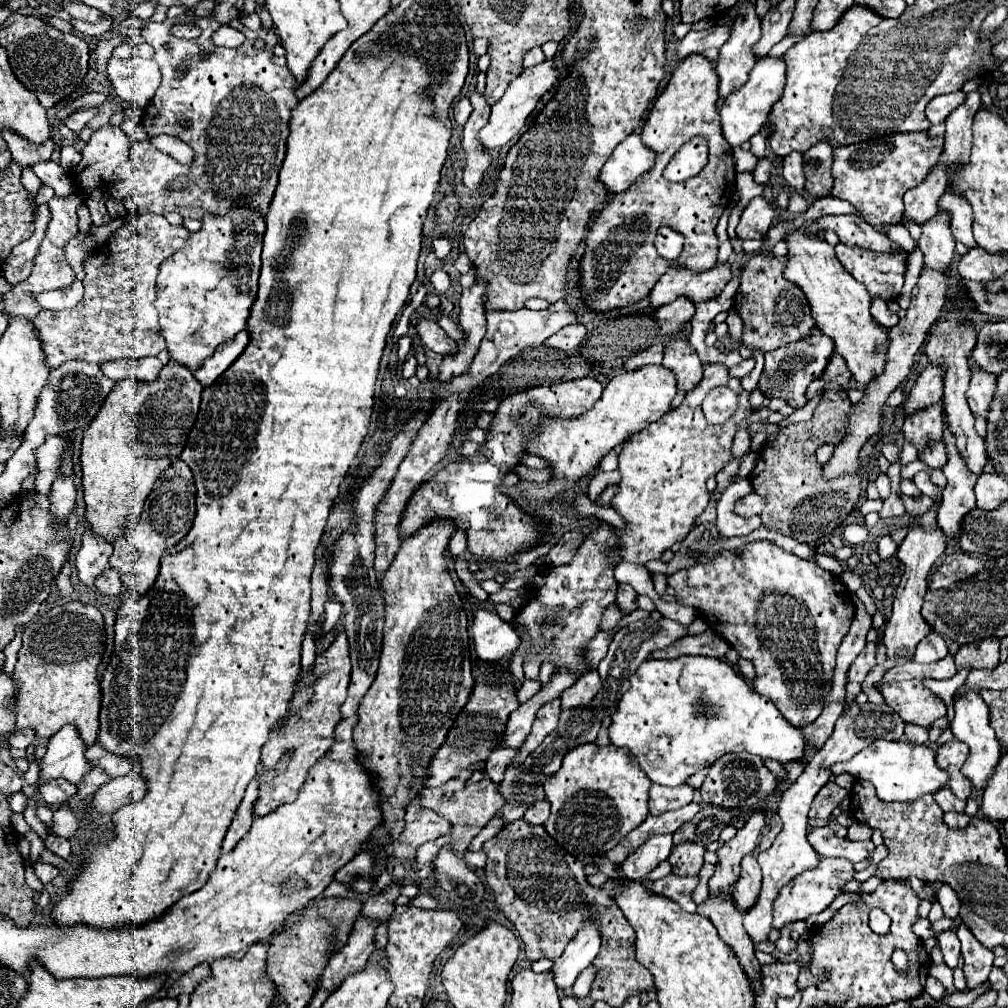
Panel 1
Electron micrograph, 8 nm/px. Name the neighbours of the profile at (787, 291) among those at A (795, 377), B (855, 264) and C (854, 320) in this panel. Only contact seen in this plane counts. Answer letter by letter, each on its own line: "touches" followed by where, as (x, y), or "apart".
A: touches (791, 342)
B: apart
C: touches (800, 290)

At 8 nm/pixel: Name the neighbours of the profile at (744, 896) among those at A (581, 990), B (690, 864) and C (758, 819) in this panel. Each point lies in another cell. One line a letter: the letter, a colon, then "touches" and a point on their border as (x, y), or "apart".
A: apart
B: apart
C: touches (740, 872)

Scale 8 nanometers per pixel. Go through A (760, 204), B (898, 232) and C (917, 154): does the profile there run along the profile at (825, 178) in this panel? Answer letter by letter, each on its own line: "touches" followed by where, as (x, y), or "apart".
A: apart
B: apart
C: touches (831, 171)

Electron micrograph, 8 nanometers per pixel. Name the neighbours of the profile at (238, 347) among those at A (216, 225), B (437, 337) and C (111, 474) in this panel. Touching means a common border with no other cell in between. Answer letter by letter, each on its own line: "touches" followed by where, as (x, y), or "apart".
A: touches (220, 345)
B: apart
C: touches (197, 380)

